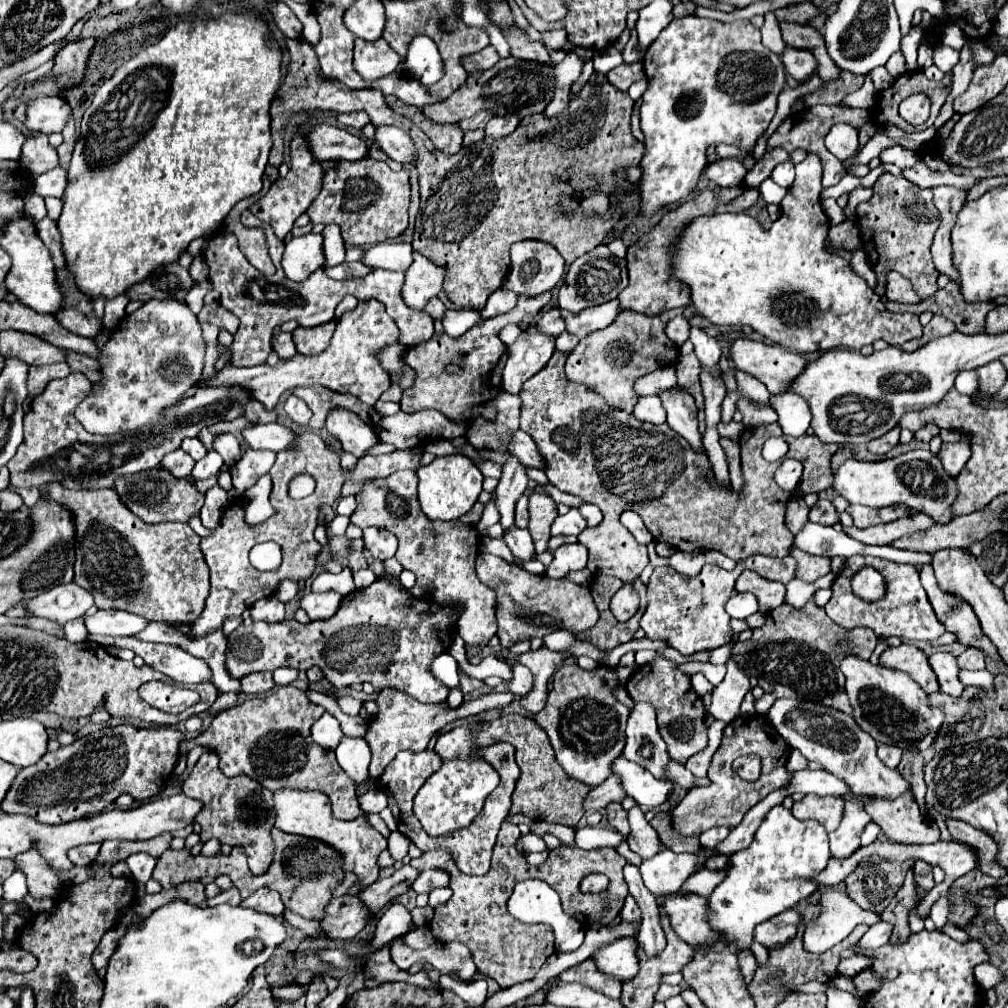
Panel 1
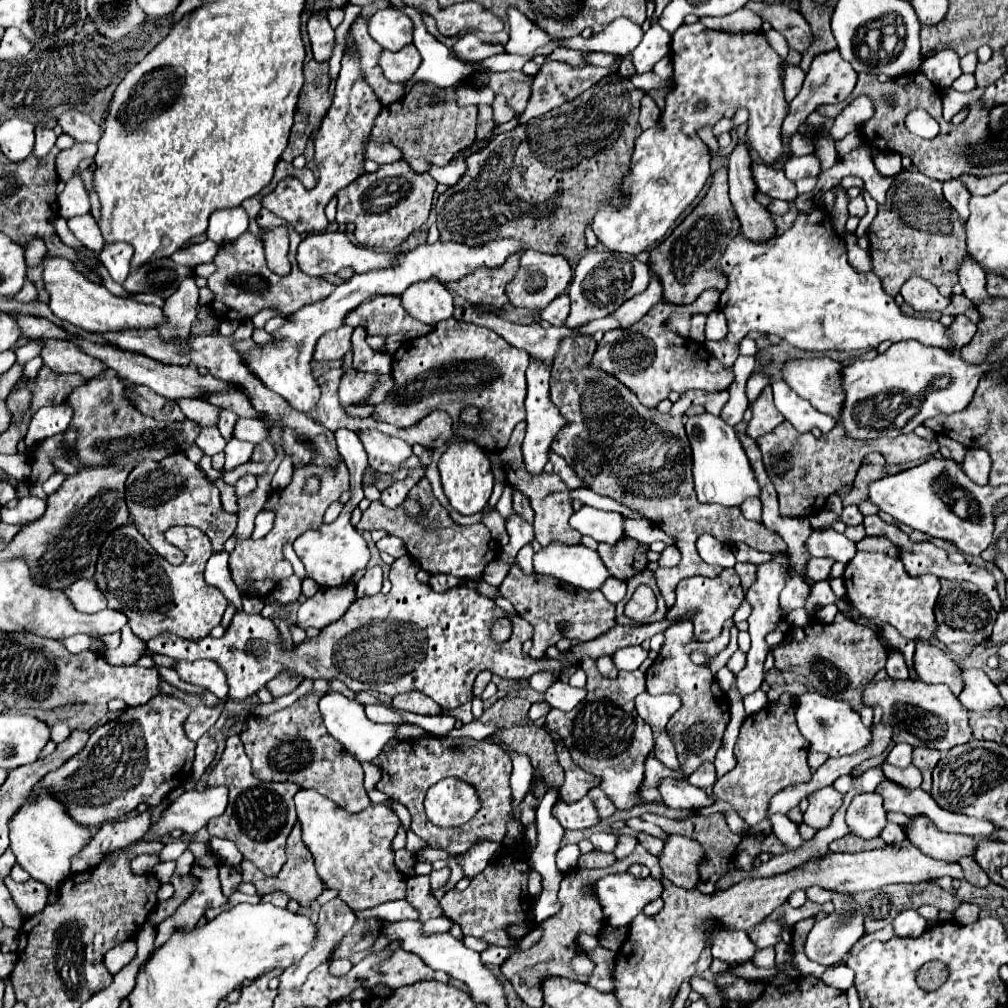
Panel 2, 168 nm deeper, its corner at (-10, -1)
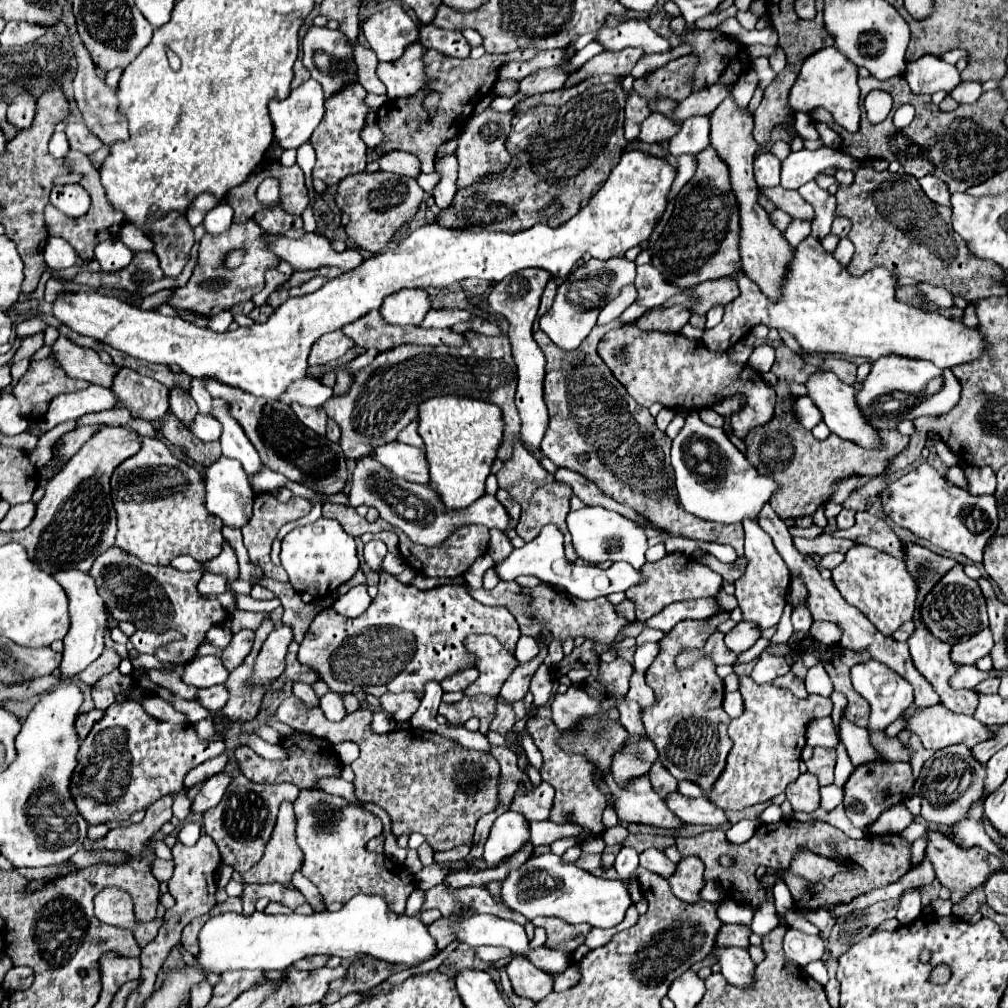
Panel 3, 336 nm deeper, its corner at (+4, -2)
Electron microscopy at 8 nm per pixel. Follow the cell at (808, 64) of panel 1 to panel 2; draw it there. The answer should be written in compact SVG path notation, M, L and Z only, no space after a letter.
M837 50L823 52L823 54L817 54L817 56L813 58L811 68L809 68L809 72L807 72L807 76L805 76L803 88L801 88L801 92L793 98L793 102L791 102L791 110L789 110L789 116L785 118L785 122L783 122L783 126L781 126L783 156L781 156L779 160L775 160L775 162L771 164L771 168L781 170L781 168L785 166L785 162L787 162L787 160L789 160L789 156L791 156L791 150L789 150L791 136L799 132L799 126L801 126L801 124L805 124L807 116L815 110L815 106L819 106L819 104L835 104L835 102L845 100L845 98L851 94L851 90L853 90L855 82L857 82L857 72L851 68L851 64L849 64L849 62L845 62L845 60L839 56L839 52L837 52Z

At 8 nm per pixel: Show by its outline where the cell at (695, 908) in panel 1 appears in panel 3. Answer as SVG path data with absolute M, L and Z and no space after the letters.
M727 947L727 949L713 949L719 957L721 975L739 989L753 987L755 983L755 963L749 957L747 949L741 947Z

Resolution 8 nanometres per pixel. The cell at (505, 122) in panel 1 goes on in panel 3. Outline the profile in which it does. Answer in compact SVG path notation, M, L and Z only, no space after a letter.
M627 47L627 49L615 51L615 53L613 51L605 51L605 53L601 53L601 55L593 57L593 59L589 59L575 73L571 73L565 87L579 85L585 79L599 77L599 75L605 75L605 73L609 73L613 77L617 77L617 75L629 75L641 55L643 55L643 51L639 47L637 49L635 47Z

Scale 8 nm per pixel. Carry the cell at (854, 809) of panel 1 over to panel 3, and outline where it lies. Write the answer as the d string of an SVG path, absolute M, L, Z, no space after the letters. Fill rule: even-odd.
M871 761L865 765L859 765L851 777L845 783L845 811L843 805L839 805L837 809L833 809L831 813L823 811L823 809L815 809L813 813L795 813L793 811L793 819L807 823L807 821L825 821L831 823L833 827L841 829L845 835L849 835L851 839L861 839L867 835L867 829L857 829L857 827L869 827L871 823L877 821L877 817L891 807L893 803L901 803L911 795L911 787L913 787L913 773L911 773L911 765L903 763L903 761ZM897 799L897 801L891 801ZM847 813L847 815L845 815ZM849 817L849 819L847 819Z

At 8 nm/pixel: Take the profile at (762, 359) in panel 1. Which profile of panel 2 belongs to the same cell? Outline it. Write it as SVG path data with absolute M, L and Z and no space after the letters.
M791 358L783 364L781 376L801 398L809 400L819 412L839 416L843 392L839 390L841 364L823 358Z

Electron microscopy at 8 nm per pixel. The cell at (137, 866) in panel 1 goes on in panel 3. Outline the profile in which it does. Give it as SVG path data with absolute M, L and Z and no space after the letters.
M193 821L193 823L187 823L187 825L181 827L177 839L179 839L181 843L185 843L185 845L195 845L197 839L199 839L199 835L201 835L201 823Z

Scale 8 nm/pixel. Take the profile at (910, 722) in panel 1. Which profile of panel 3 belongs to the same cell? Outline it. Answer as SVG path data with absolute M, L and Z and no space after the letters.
M943 705L927 707L927 711L915 709L909 717L907 729L913 729L913 733L921 737L923 747L933 751L955 743L963 743L971 749L993 737L993 731L975 717L957 715Z

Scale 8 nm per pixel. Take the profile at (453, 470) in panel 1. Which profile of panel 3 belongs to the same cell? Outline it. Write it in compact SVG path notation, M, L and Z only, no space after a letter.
M443 395L431 397L419 405L417 433L427 451L431 485L439 491L449 509L465 509L485 493L485 479L497 459L497 449L503 441L501 407L473 397Z

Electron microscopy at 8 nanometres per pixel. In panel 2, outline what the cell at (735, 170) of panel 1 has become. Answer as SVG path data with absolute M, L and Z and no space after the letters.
M751 164L751 174L759 192L779 198L779 200L795 200L797 190L795 184L785 176L783 170L771 170L765 164Z

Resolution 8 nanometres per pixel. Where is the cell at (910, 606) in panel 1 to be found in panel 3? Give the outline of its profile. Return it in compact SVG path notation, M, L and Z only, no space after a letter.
M855 545L847 553L845 563L833 569L833 583L841 595L857 609L861 609L883 635L891 635L901 623L911 621L913 617L917 587L907 575L905 563L901 559L875 551L873 547Z

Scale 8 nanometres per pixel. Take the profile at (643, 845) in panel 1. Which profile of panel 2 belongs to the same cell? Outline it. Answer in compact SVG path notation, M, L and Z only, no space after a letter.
M667 834L667 838L663 840L663 850L657 858L663 878L687 890L695 888L695 884L699 882L697 864L699 858L703 858L703 850L697 842L679 834Z

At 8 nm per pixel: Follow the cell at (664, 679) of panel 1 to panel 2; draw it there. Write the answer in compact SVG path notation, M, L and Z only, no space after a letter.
M683 620L683 622L671 624L665 630L665 644L663 644L659 656L655 658L655 662L651 664L651 668L645 674L649 694L673 692L673 694L679 694L679 698L681 698L681 708L675 712L675 716L667 724L667 734L671 736L675 750L679 754L679 760L683 762L685 776L695 772L705 760L713 762L715 752L721 744L723 732L729 724L727 694L717 686L717 682L711 676L707 666L695 666L691 662L691 652L701 650L707 654L707 658L717 656L729 644L729 628L731 626L733 626L733 620L729 620L727 626L723 628L723 632L719 634L719 638L715 638L711 642L695 642L695 638L691 638L691 622Z

